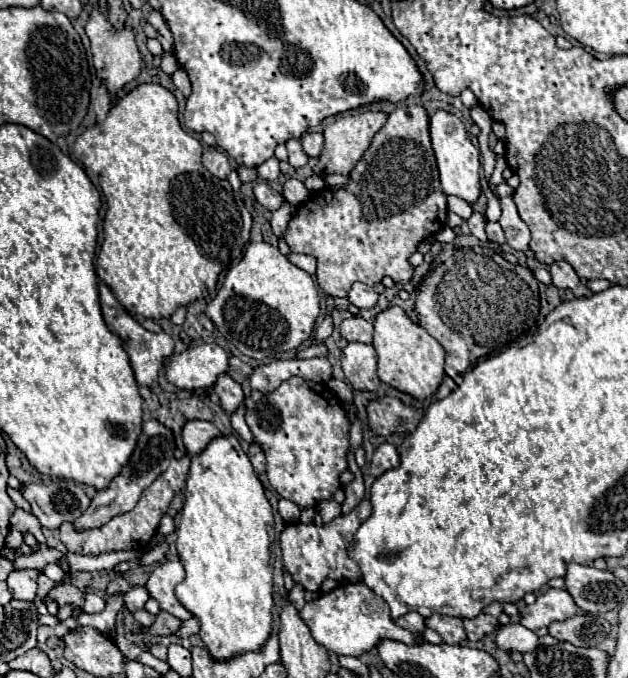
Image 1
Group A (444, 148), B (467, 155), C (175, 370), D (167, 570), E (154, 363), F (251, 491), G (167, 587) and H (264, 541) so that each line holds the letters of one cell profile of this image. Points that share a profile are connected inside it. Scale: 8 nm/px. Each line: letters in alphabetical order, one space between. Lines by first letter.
A B
C
D G
E
F H

